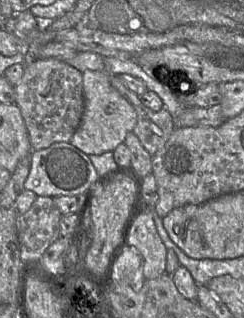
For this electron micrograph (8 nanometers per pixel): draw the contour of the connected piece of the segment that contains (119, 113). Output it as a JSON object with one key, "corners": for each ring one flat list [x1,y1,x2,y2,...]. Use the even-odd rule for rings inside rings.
{"corners":[[86,70,83,72,84,110,77,130,69,143,86,155,101,155,113,152,125,137,132,132,137,115,133,106,111,85,106,72]]}

